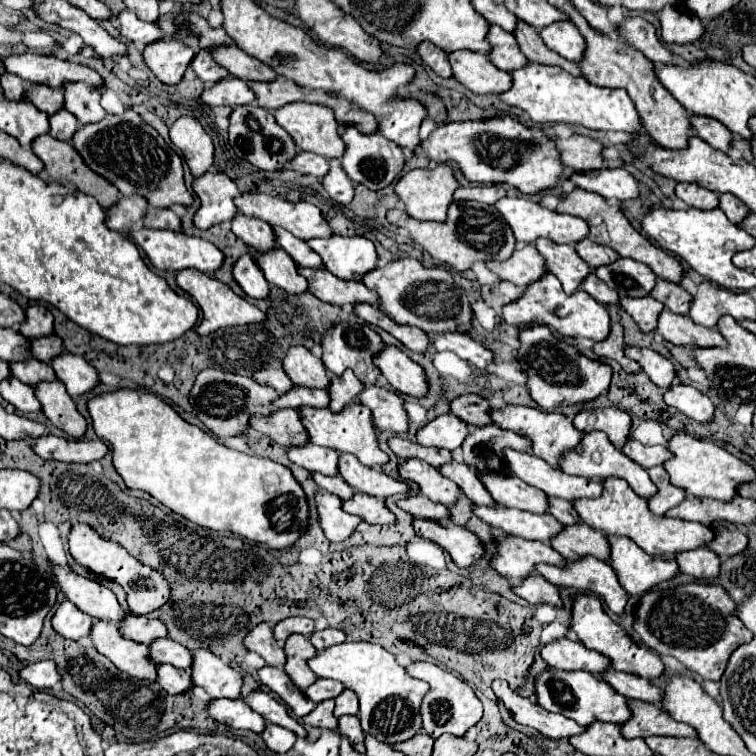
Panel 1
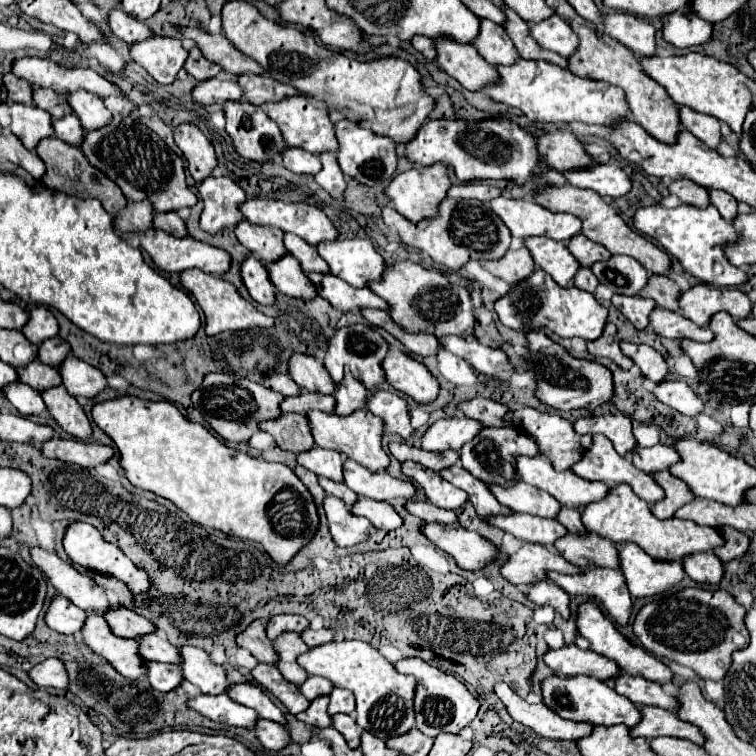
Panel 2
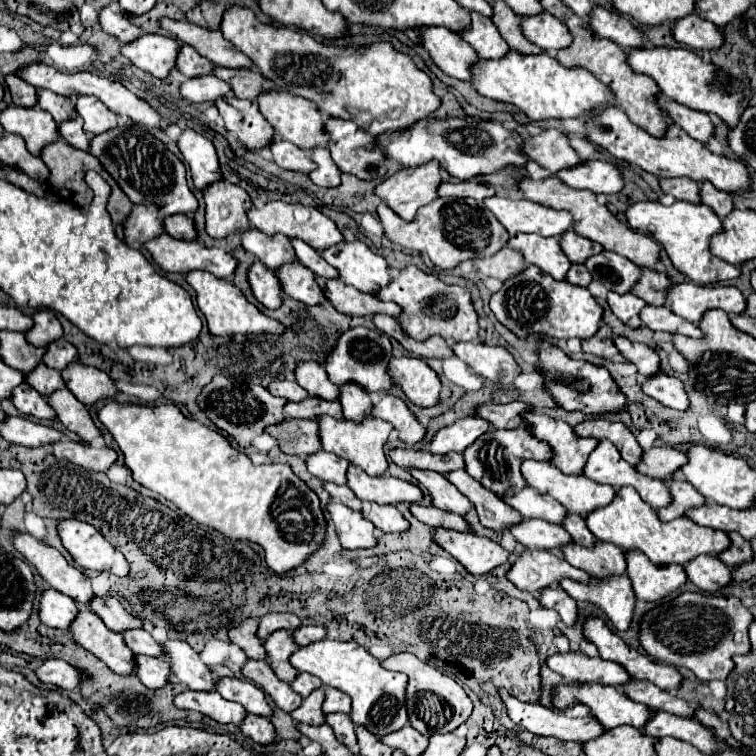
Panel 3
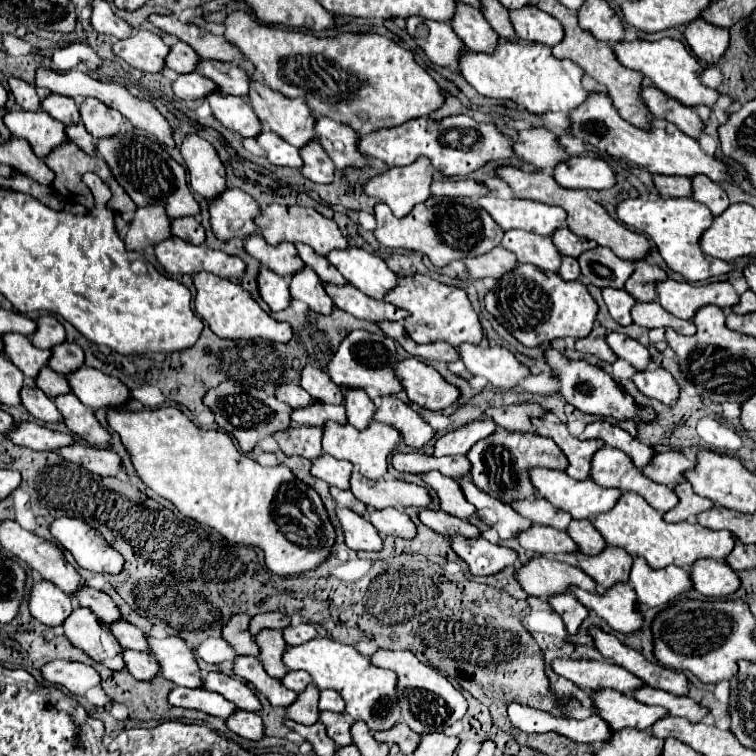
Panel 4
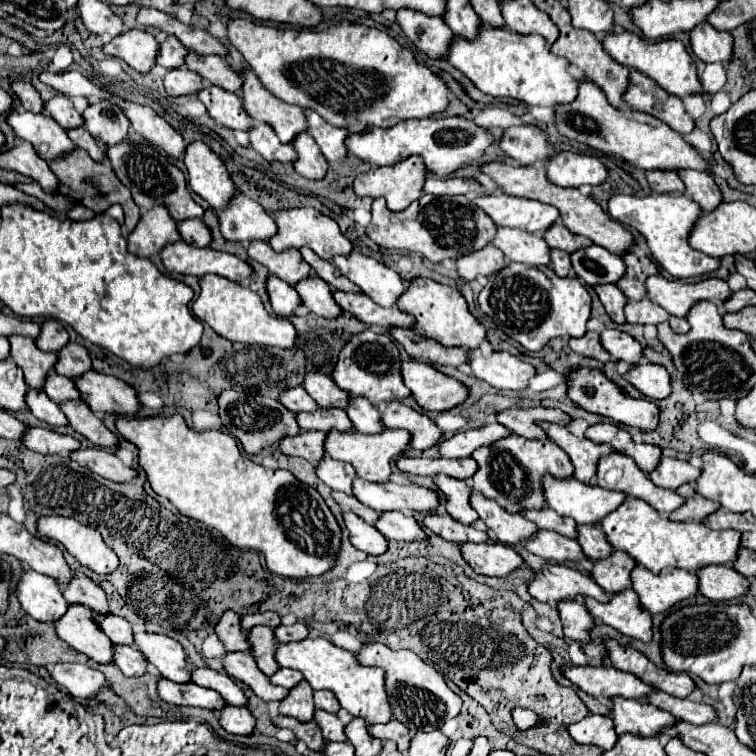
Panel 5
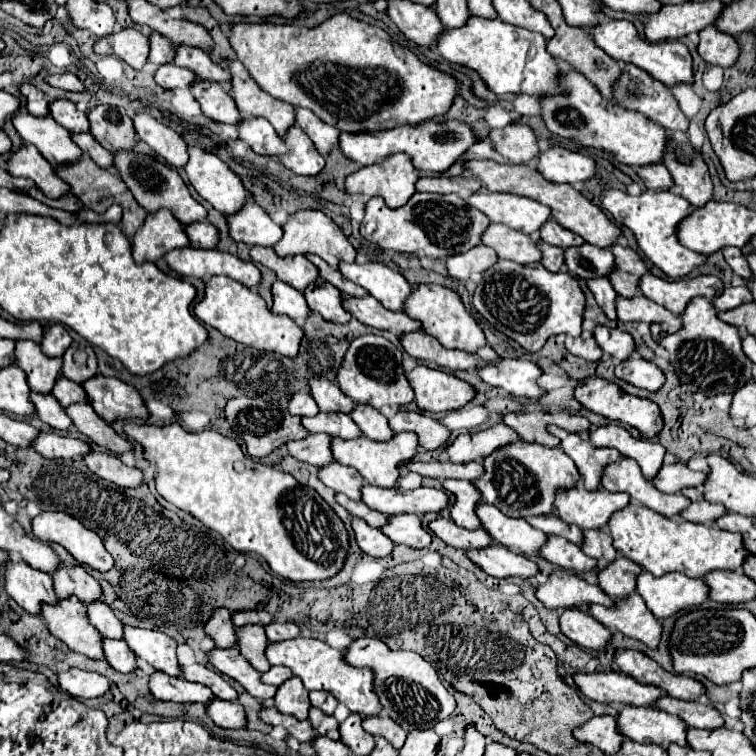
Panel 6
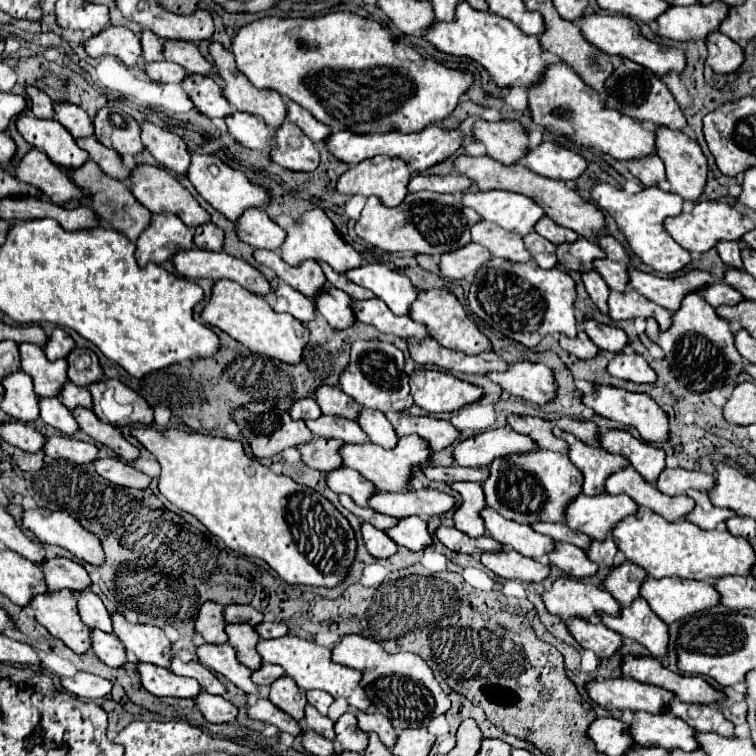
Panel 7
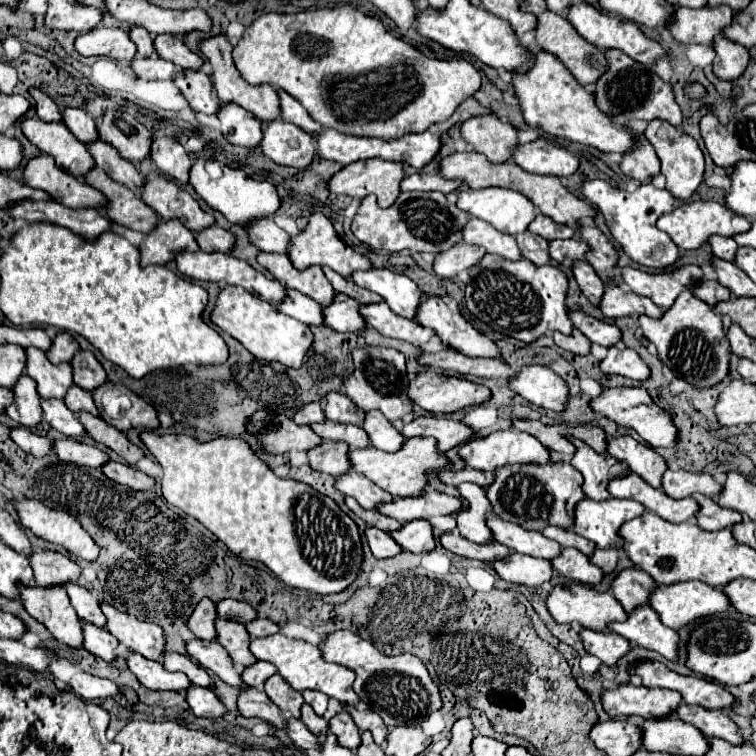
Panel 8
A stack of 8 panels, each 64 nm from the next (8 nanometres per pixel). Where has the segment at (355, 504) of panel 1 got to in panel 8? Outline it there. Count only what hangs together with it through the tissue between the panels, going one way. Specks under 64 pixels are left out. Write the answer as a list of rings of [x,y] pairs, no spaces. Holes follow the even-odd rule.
[[[428,520],[406,522],[402,526],[402,530],[392,532],[390,536],[396,540],[396,544],[400,544],[404,550],[414,552],[414,554],[434,550],[434,546],[436,546],[436,540],[432,534],[432,524]]]

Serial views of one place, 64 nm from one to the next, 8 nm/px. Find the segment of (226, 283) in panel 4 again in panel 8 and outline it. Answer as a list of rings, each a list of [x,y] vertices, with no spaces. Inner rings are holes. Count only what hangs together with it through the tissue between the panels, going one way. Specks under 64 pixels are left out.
[[[240,286],[222,288],[216,308],[212,312],[212,322],[218,328],[222,328],[226,334],[236,338],[248,352],[254,354],[254,358],[266,360],[266,362],[280,362],[288,368],[302,366],[302,360],[314,340],[306,324],[278,312],[276,306],[260,300],[258,296],[242,290]]]

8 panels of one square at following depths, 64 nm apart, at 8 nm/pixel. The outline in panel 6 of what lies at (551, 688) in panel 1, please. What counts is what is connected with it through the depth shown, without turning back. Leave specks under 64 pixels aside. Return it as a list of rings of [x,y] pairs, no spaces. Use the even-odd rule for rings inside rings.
[[[624,706],[618,716],[618,730],[640,744],[678,744],[688,748],[686,722],[678,716],[670,716],[664,710],[646,710],[636,706]]]

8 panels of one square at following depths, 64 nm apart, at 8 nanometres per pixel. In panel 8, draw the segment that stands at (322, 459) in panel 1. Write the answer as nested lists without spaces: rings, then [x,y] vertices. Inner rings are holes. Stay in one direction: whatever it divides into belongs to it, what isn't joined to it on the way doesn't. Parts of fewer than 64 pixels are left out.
[[[348,472],[336,480],[336,490],[340,490],[346,496],[352,496],[358,500],[358,504],[366,510],[378,510],[380,504],[388,504],[394,500],[392,494],[370,482],[366,476],[358,472]]]

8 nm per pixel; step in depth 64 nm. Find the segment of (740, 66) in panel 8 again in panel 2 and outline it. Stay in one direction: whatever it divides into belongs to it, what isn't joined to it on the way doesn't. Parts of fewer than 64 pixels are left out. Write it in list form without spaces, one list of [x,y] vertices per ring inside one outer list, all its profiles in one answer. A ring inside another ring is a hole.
[[[690,8],[680,10],[678,14],[668,14],[666,18],[664,18],[664,40],[678,48],[702,46],[708,44],[712,38],[714,32],[712,24],[698,18],[698,14],[694,14]]]

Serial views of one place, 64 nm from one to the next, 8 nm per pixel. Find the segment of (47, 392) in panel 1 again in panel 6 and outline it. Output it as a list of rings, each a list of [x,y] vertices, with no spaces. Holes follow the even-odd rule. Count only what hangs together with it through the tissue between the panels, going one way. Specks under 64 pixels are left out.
[[[74,404],[66,408],[66,414],[72,418],[74,426],[86,434],[94,444],[110,450],[112,454],[122,456],[124,452],[132,450],[132,444],[124,438],[120,438],[116,434],[116,430],[108,424],[102,422],[102,418],[98,418],[98,414],[94,414],[90,404]]]

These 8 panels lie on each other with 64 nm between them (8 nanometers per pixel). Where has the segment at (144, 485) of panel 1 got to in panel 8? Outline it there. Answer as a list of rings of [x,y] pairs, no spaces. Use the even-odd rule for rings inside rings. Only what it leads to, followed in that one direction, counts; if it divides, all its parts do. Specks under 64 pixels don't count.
[[[142,432],[140,438],[164,470],[162,496],[172,506],[202,522],[232,554],[242,560],[262,562],[290,588],[316,594],[338,594],[358,578],[364,552],[356,522],[344,514],[332,498],[320,494],[312,486],[298,480],[278,478],[246,440],[220,436],[210,442],[198,442],[184,434],[158,436],[156,432]]]

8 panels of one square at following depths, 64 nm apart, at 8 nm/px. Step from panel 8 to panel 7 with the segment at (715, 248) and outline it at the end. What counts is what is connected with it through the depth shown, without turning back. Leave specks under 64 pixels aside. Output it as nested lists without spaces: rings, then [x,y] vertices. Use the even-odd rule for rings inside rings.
[[[718,242],[714,246],[722,258],[722,262],[726,262],[732,268],[742,268],[742,260],[740,260],[740,244],[738,242]]]

